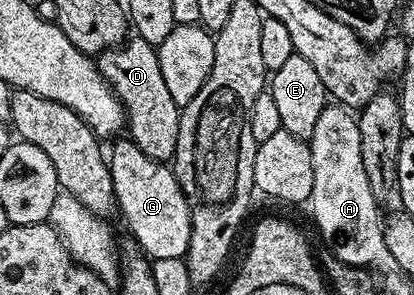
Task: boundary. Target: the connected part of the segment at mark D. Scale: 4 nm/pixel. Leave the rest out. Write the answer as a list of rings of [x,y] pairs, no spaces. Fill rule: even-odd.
[[[132,35],[122,43],[100,52],[97,56],[97,63],[100,74],[105,78],[107,85],[114,90],[120,106],[123,107],[125,128],[126,131],[131,131],[128,132],[129,139],[145,154],[149,154],[149,158],[164,162],[170,161],[177,150],[177,130],[179,129],[181,106],[177,102],[173,102],[169,89],[165,86],[165,77],[161,74],[161,62],[156,45],[145,42],[137,35]]]

